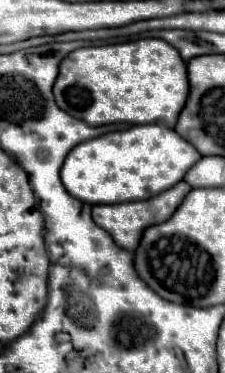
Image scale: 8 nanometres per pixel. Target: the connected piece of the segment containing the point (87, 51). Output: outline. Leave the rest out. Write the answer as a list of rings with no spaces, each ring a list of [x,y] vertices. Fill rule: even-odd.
[[[153,37],[117,45],[83,47],[71,51],[61,61],[53,95],[63,111],[89,125],[127,121],[173,127],[189,95],[187,65],[175,47]]]

